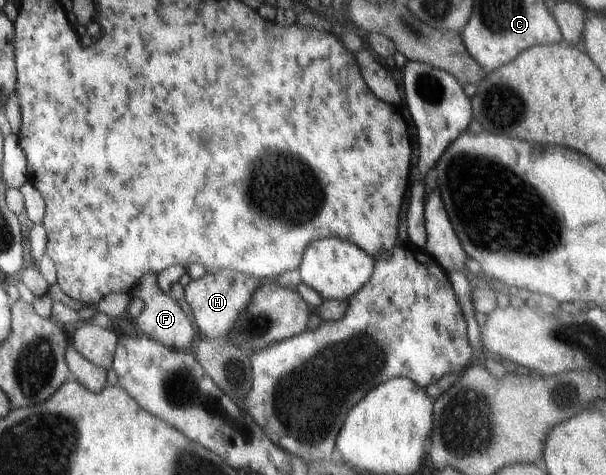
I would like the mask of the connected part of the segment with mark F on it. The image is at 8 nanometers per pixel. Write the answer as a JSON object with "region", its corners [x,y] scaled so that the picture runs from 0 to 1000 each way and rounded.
{"region":[[[257,573],[238,581],[234,629],[239,636],[239,648],[226,674],[231,699],[277,726],[281,733],[317,739],[317,724],[323,724],[320,716],[328,707],[327,686],[297,634],[277,623],[271,608],[264,606],[262,579]]]}

